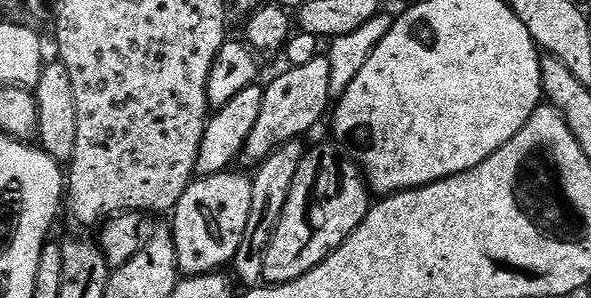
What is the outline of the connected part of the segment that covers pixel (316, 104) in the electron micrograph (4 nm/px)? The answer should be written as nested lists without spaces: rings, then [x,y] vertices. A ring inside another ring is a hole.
[[[320,55],[313,63],[301,63],[284,68],[280,77],[266,82],[263,98],[261,99],[261,115],[257,115],[257,123],[253,131],[249,131],[249,139],[241,154],[242,164],[258,166],[277,147],[296,139],[306,138],[306,133],[322,119],[328,116],[329,106],[333,98],[329,91],[329,59]],[[327,104],[328,109],[327,109]]]

